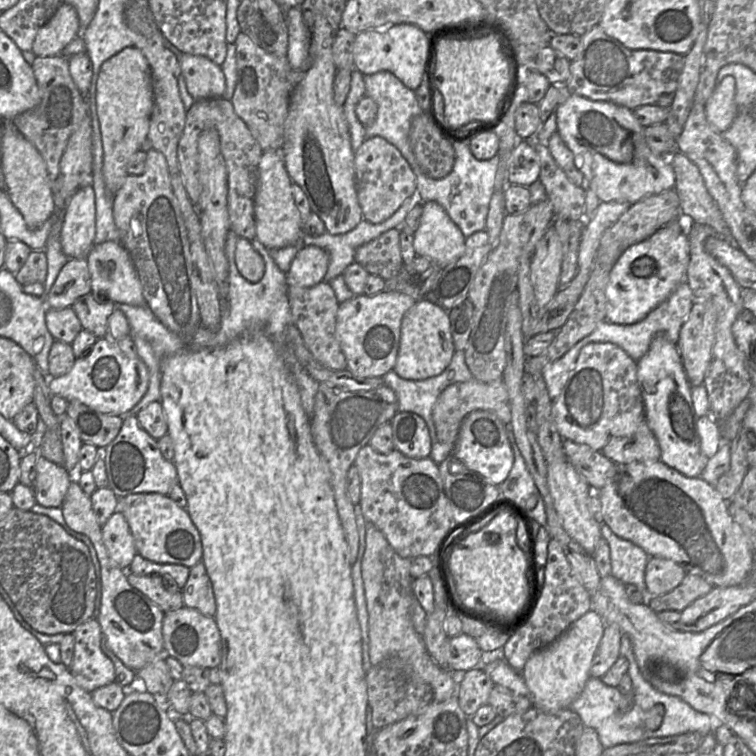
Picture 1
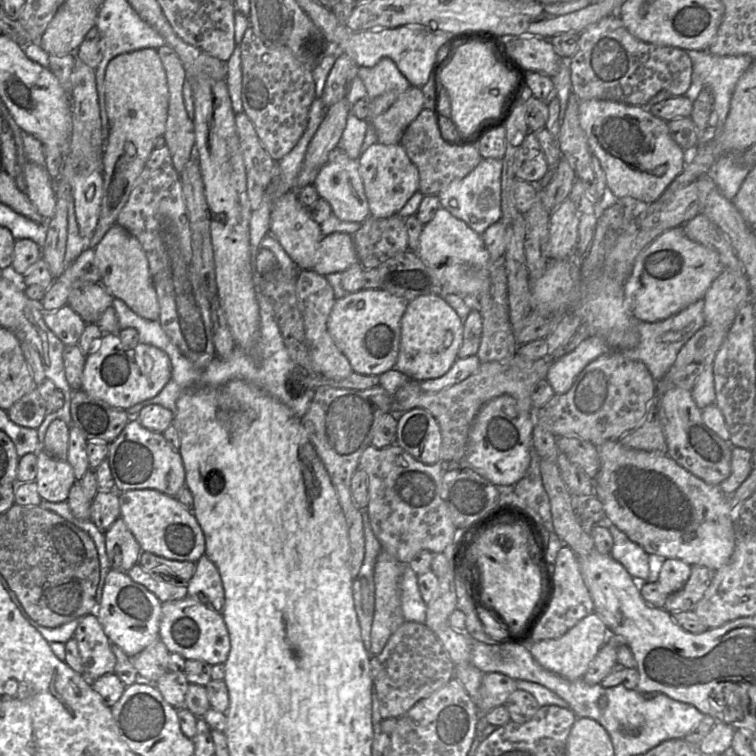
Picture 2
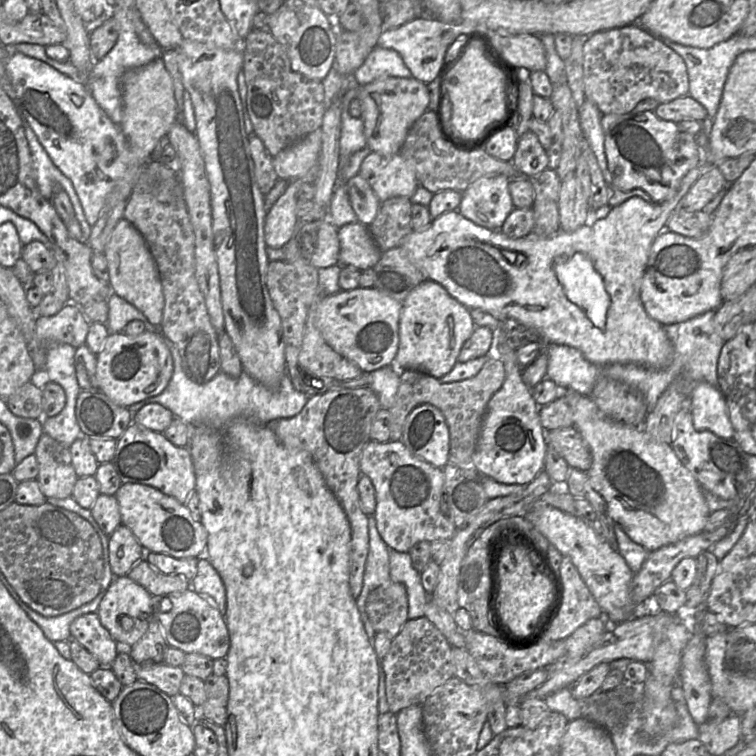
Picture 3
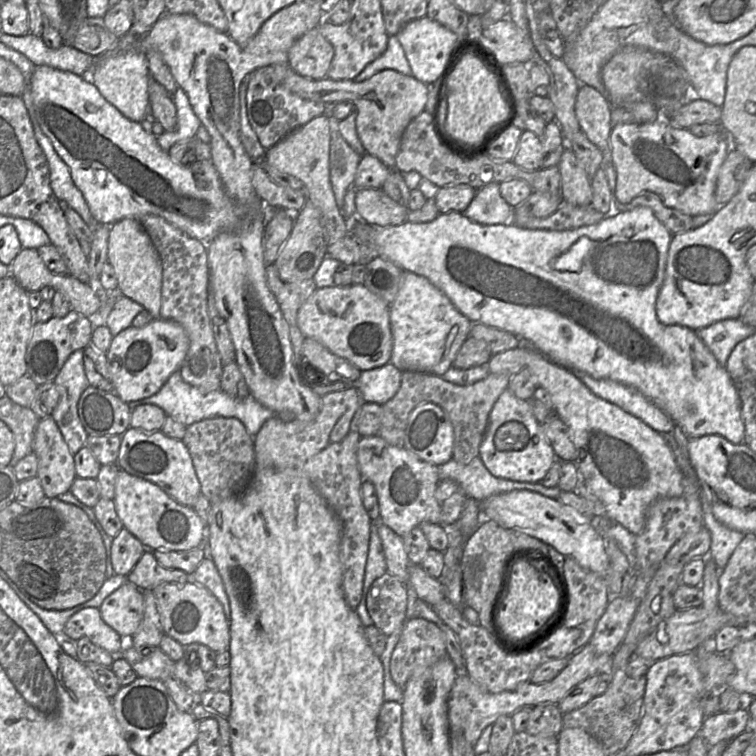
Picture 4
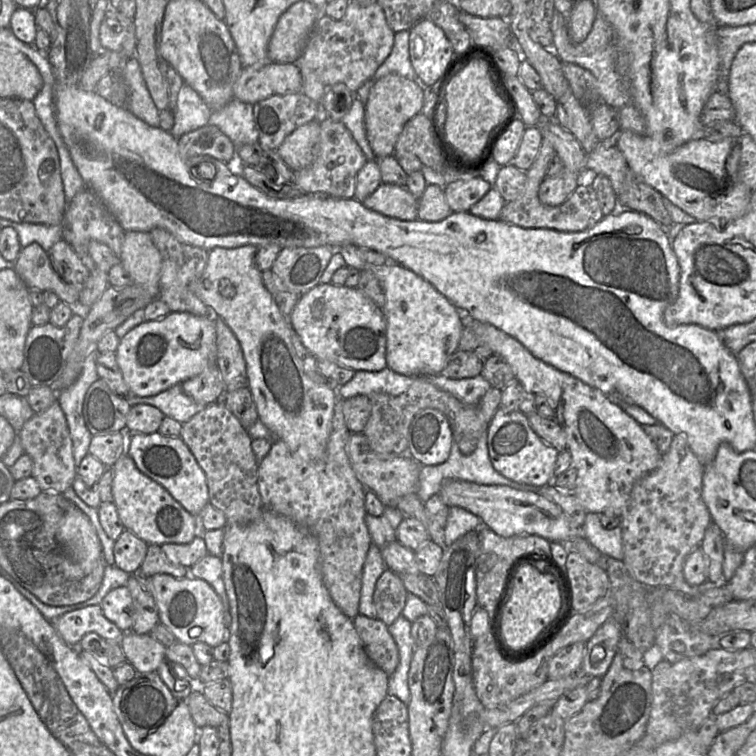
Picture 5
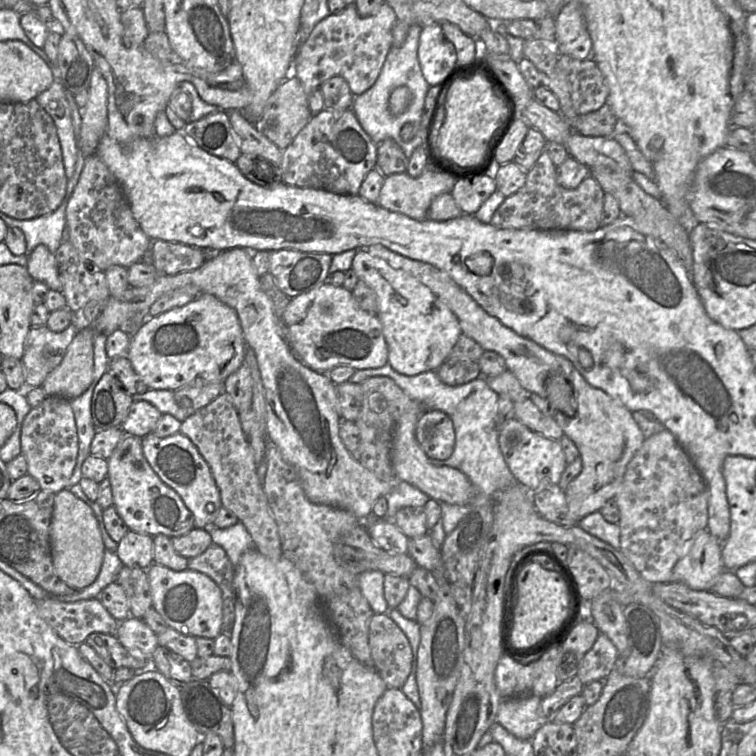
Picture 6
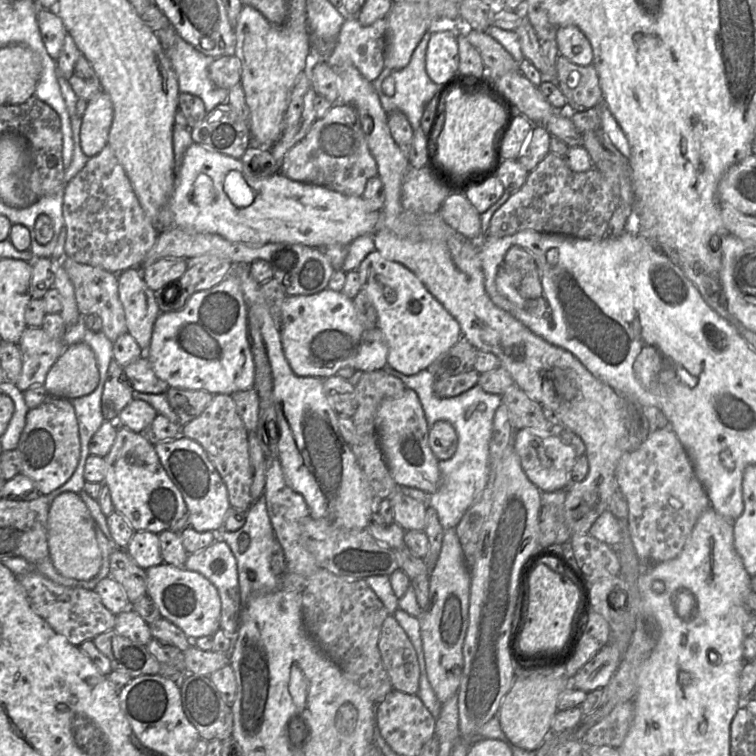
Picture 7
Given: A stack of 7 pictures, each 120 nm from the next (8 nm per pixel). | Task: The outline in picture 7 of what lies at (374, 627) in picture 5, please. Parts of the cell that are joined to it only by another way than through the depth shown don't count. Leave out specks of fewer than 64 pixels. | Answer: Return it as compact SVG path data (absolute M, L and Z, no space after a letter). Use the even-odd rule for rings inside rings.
M393 615L382 624L378 648L393 689L417 695L420 669L416 651Z

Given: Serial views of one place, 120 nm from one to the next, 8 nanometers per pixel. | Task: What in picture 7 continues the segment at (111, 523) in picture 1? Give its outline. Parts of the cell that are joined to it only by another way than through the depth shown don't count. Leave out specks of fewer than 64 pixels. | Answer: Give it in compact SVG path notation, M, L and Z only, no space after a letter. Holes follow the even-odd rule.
M137 531L125 549L143 569L163 563L159 535L149 531Z

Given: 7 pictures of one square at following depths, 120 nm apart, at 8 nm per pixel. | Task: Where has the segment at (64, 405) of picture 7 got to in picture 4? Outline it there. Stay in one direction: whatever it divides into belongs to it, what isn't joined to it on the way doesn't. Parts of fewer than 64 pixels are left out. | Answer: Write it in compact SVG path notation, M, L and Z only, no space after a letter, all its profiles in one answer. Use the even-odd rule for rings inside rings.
M52 416L39 421L33 438L33 451L38 459L37 478L45 496L58 498L70 491L77 478L74 456Z

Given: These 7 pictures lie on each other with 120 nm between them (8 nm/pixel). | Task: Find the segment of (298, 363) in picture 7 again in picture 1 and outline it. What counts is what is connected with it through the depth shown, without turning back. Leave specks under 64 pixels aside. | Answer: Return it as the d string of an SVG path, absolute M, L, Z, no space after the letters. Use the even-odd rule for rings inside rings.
M383 290L375 295L355 295L339 304L336 335L346 358L346 370L356 377L383 377L393 370L399 349L402 318L416 300L403 293Z

